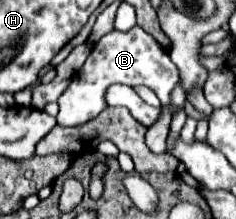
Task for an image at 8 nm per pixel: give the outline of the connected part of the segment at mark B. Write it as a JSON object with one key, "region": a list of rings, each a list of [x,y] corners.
{"region":[[[133,27],[131,31],[111,31],[103,35],[91,49],[87,61],[79,71],[73,73],[69,87],[59,97],[59,113],[57,123],[65,127],[83,125],[97,117],[105,107],[105,93],[111,85],[121,83],[129,87],[145,85],[159,97],[163,107],[171,107],[171,91],[179,83],[179,69],[169,59],[169,53],[141,27]]]}

